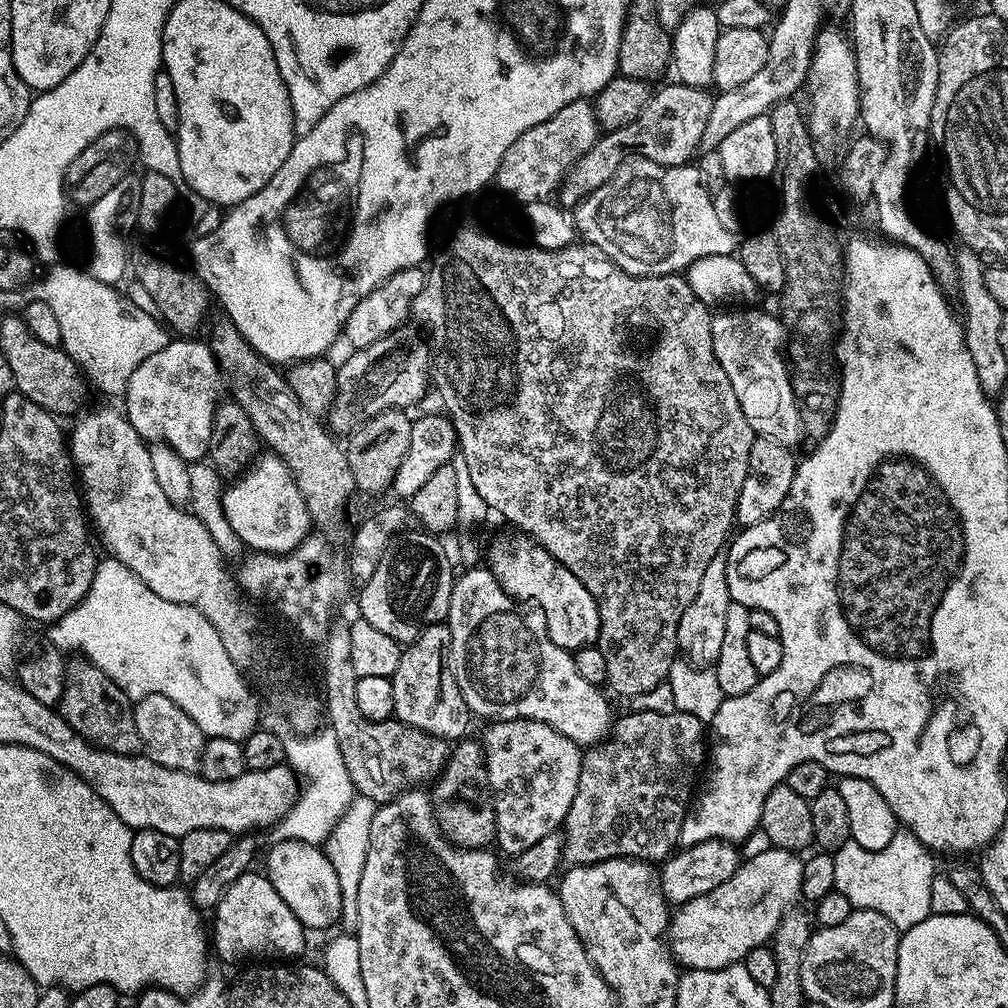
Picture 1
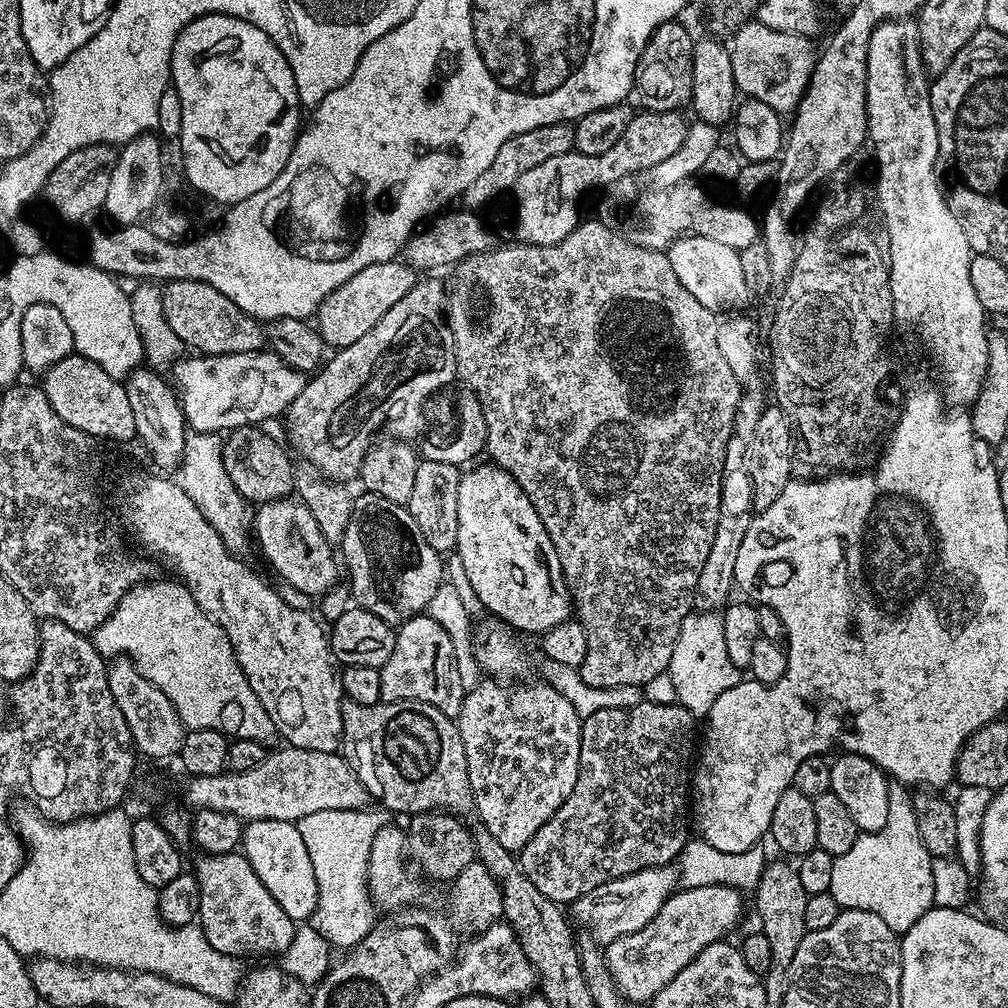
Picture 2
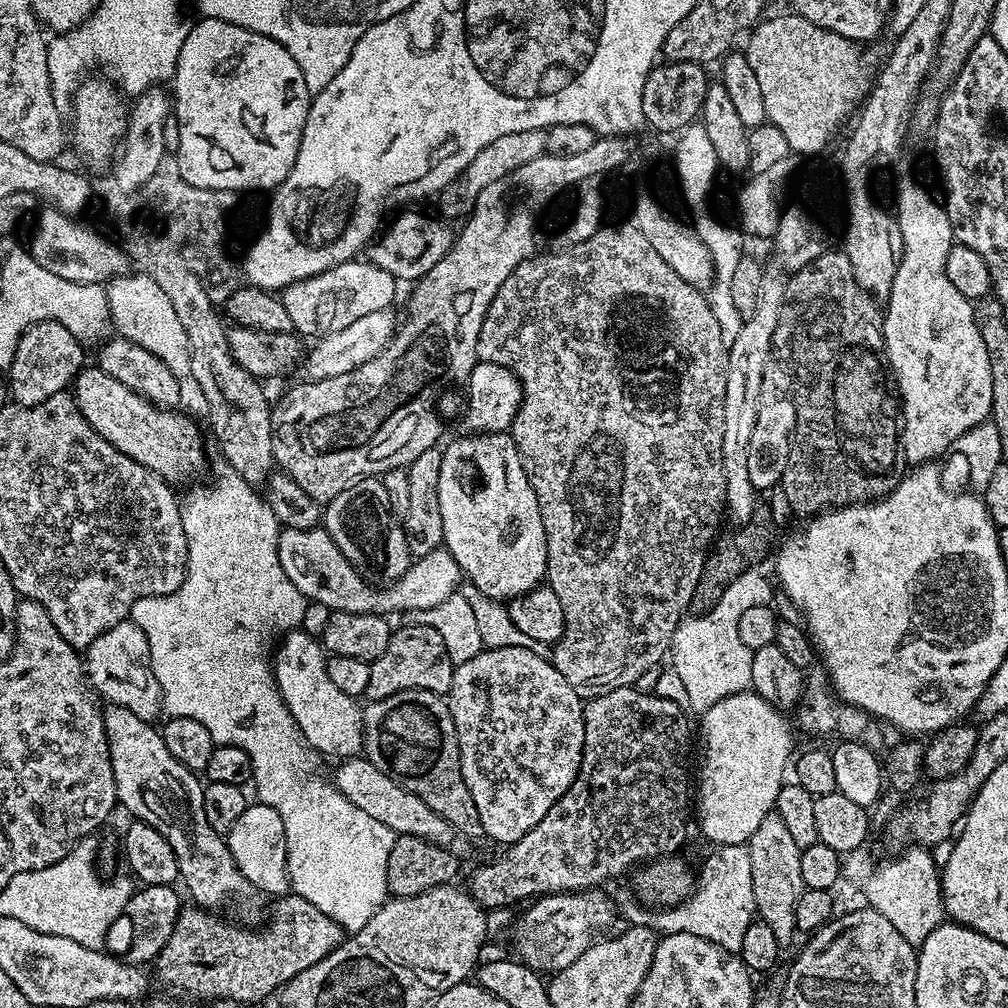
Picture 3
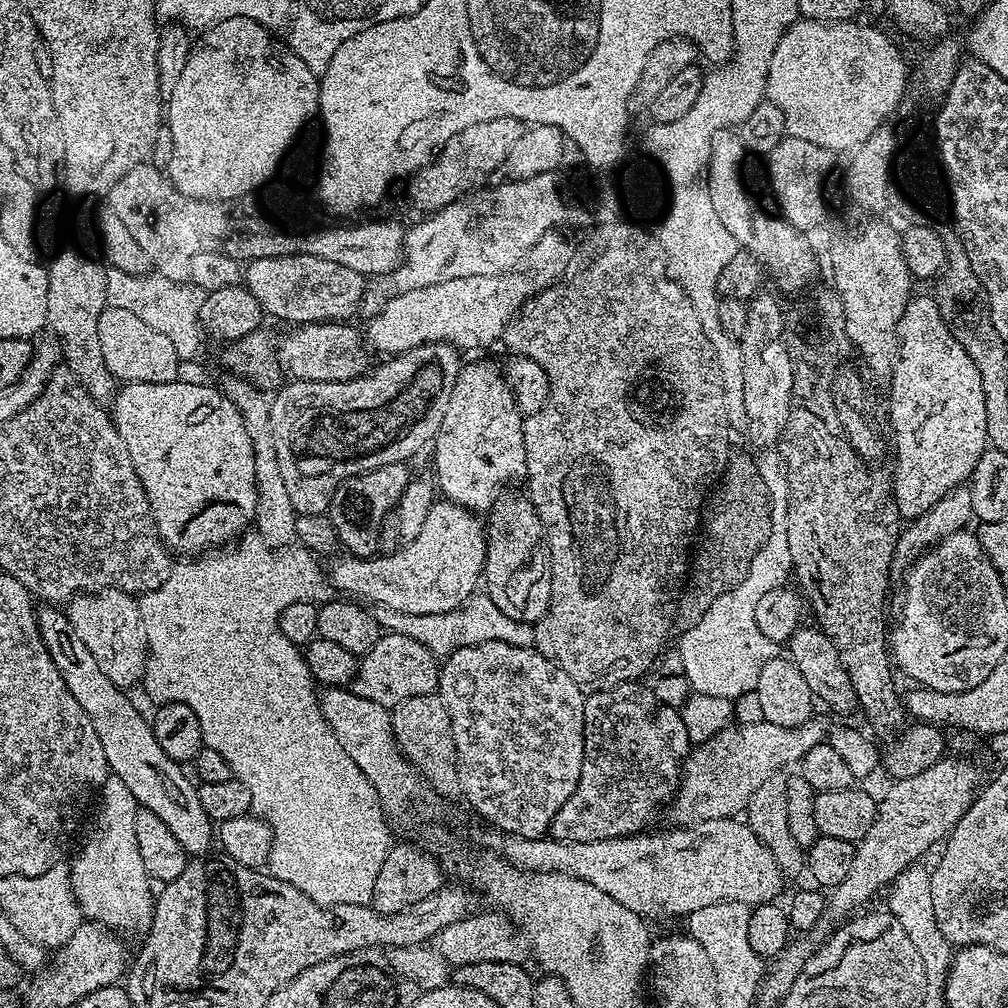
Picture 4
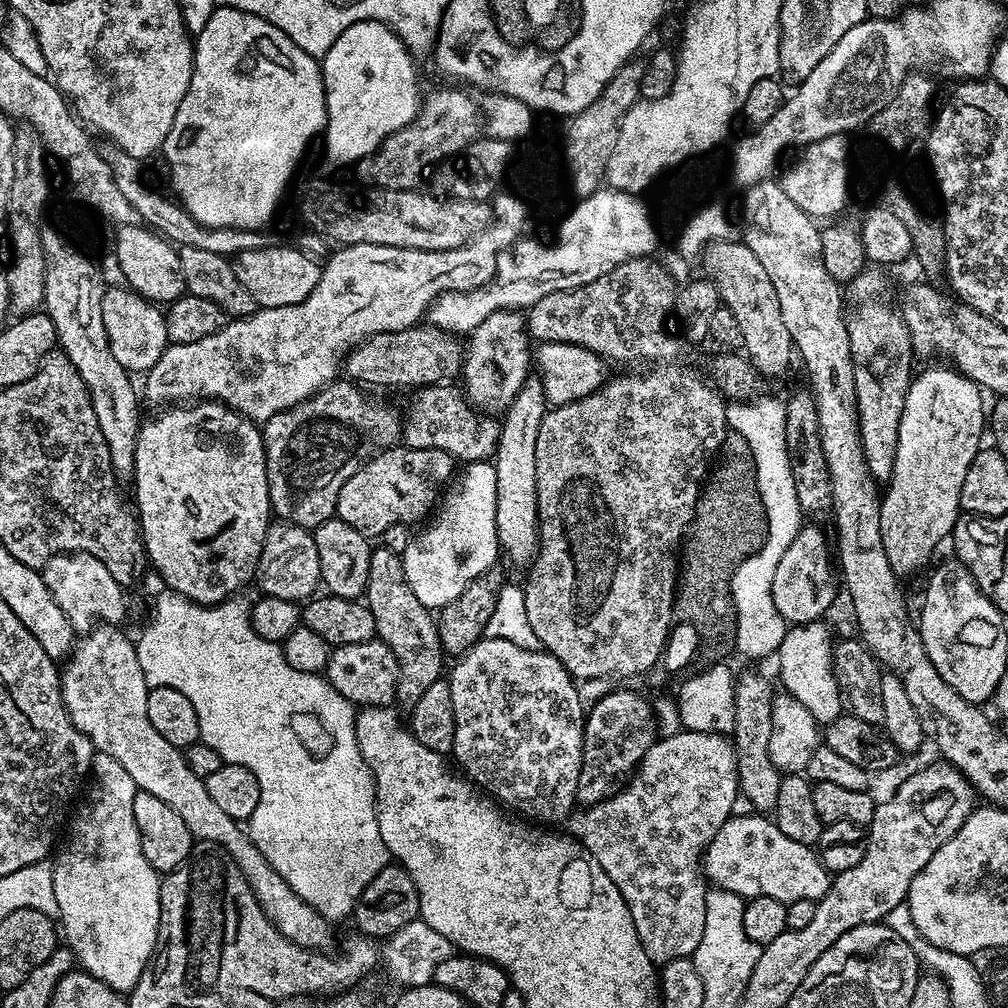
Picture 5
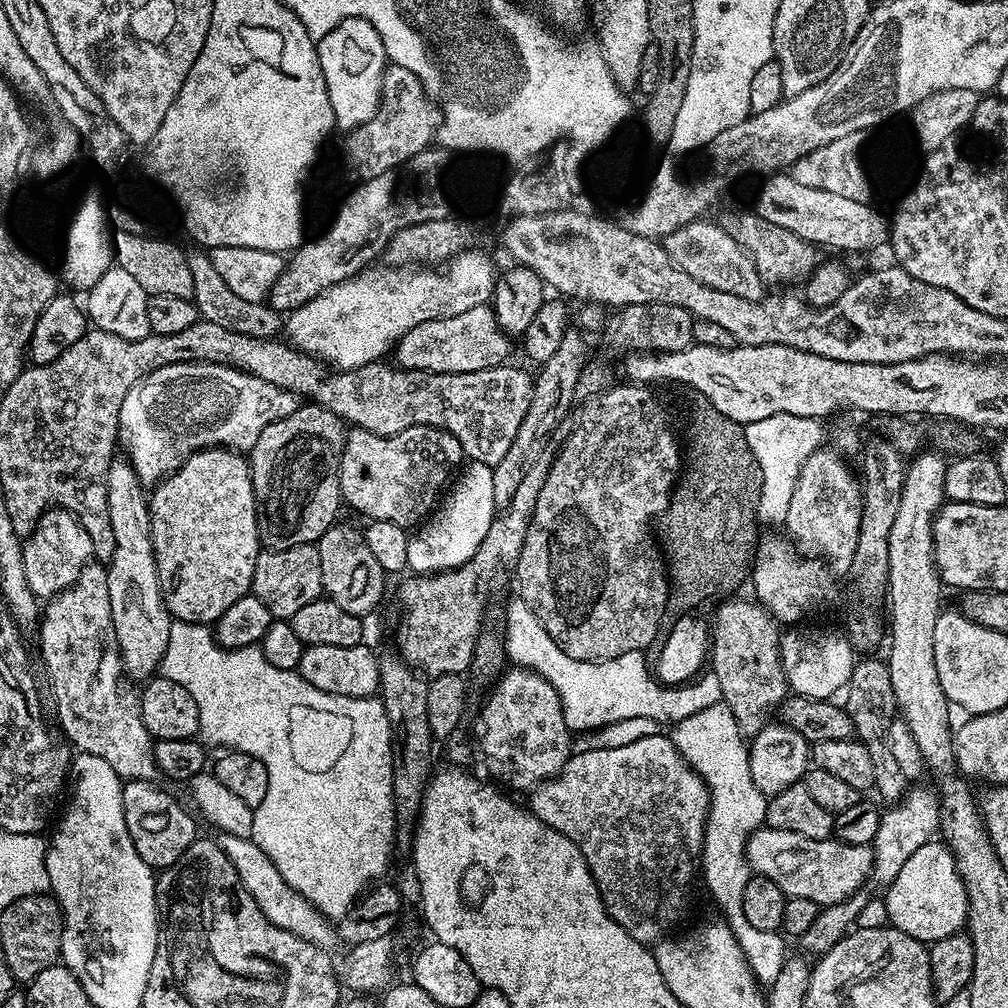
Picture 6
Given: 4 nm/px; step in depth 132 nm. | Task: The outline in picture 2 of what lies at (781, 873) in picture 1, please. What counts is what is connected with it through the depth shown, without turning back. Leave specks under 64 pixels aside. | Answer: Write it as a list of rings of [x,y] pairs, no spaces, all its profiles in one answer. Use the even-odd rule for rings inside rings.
[[[725,884],[681,887],[673,892],[662,910],[658,910],[642,930],[634,930],[634,934],[626,934],[603,949],[608,973],[618,991],[633,1005],[647,1005],[658,990],[662,990],[678,970],[686,970],[706,946],[721,943],[727,937],[724,935],[739,922],[744,912],[744,900],[740,896],[743,896],[741,889]]]

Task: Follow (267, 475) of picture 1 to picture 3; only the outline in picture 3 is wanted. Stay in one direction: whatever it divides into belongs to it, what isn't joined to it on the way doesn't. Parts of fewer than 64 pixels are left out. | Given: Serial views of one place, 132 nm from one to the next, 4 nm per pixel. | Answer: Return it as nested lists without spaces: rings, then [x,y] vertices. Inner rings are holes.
[[[323,527],[314,528],[284,528],[278,542],[278,562],[282,564],[285,574],[294,582],[294,586],[314,604],[326,606],[332,612],[349,612],[350,614],[389,614],[388,612],[403,612],[430,610],[438,606],[446,598],[450,598],[462,584],[462,573],[458,562],[441,546],[430,554],[413,559],[412,565],[402,578],[393,584],[377,586],[368,583],[350,566],[350,562],[334,546],[330,534]]]

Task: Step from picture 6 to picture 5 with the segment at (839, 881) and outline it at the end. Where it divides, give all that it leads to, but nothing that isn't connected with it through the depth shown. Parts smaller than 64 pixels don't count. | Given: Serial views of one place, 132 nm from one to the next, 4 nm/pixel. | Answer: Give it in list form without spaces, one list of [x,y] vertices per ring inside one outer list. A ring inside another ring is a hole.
[[[764,814],[733,815],[729,818],[722,826],[722,830],[714,834],[707,852],[702,857],[702,868],[707,879],[717,888],[725,888],[727,892],[736,892],[745,898],[778,898],[786,905],[799,900],[821,900],[833,882],[833,877],[822,866],[815,847],[794,842],[794,838],[786,838],[786,834],[778,830],[776,823]]]

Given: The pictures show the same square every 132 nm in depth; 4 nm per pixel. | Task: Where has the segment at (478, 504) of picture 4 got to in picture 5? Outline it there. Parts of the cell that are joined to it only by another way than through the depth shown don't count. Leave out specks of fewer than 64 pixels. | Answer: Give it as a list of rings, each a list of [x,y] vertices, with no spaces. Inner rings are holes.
[[[505,310],[490,314],[482,326],[471,332],[470,340],[472,342],[469,346],[467,344],[462,356],[463,391],[477,409],[494,414],[503,413],[511,406],[518,390],[522,390],[534,364],[534,348],[530,343],[525,313]]]

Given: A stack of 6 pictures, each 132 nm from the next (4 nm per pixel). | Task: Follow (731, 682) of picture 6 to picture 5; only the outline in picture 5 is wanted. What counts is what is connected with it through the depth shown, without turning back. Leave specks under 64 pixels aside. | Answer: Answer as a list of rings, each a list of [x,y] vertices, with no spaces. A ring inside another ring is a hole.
[[[744,672],[735,677],[734,737],[736,750],[736,773],[740,779],[740,793],[748,799],[760,814],[773,811],[778,802],[778,786],[781,773],[770,758],[770,726],[772,725],[772,684],[760,672]]]

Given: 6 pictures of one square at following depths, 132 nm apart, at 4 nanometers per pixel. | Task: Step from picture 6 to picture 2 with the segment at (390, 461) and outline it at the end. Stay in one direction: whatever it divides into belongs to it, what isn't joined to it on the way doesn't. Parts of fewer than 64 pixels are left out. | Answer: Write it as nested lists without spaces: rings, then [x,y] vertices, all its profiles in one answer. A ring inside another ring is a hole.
[[[361,491],[359,495],[352,501],[349,522],[338,543],[338,552],[346,569],[346,580],[348,576],[352,583],[352,596],[356,599],[353,601],[359,607],[378,614],[382,622],[399,626],[406,623],[411,616],[421,615],[427,609],[435,592],[445,583],[446,564],[441,553],[436,552],[434,546],[426,542],[426,538],[422,538],[422,530],[418,530],[418,525],[414,518],[410,518],[405,505],[389,502],[373,492]]]

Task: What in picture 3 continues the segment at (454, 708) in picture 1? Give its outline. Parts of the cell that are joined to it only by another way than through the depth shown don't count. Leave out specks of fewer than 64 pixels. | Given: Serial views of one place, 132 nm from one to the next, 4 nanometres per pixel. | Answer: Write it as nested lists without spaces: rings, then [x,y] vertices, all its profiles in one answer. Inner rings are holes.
[[[405,623],[405,628],[397,627],[382,654],[370,663],[370,682],[366,685],[364,696],[369,701],[389,700],[402,690],[426,690],[437,694],[447,694],[452,681],[450,654],[441,634],[430,626]]]

